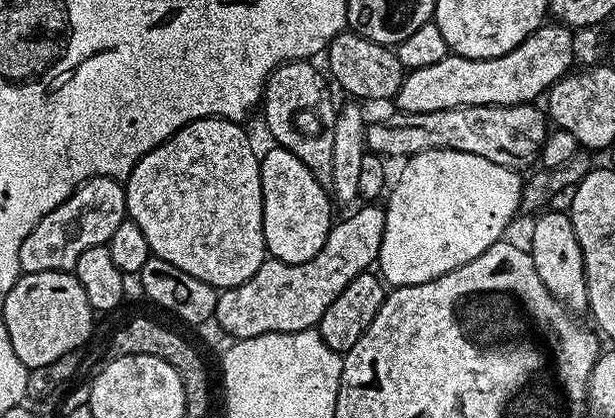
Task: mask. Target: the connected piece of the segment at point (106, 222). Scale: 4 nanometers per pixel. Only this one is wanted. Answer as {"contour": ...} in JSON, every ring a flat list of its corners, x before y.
{"contour":[[92,177,75,189,61,205,54,207,54,211,50,211,50,215,42,218,38,227,22,239,22,247,18,251,21,274,75,270,78,255,82,255,82,251,90,251,90,247,107,245,118,223,125,221,127,215,123,184,114,177]]}

